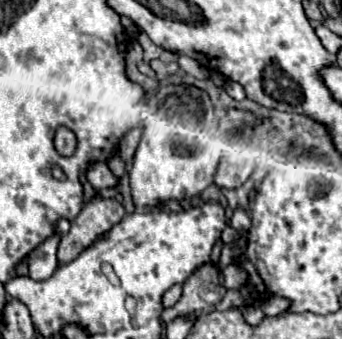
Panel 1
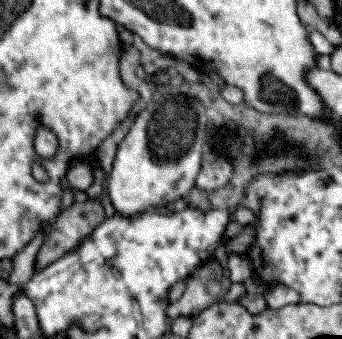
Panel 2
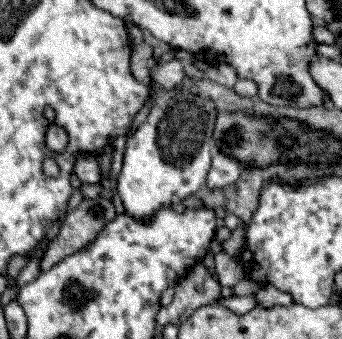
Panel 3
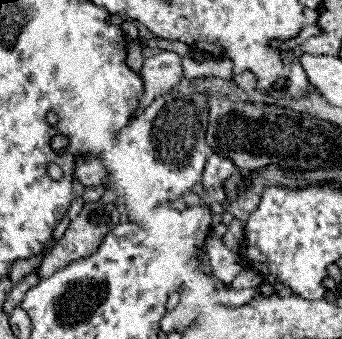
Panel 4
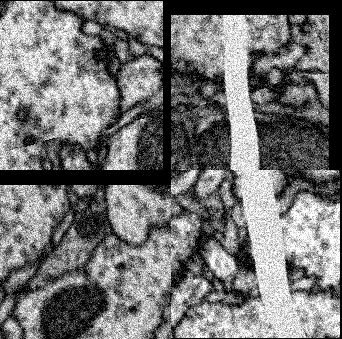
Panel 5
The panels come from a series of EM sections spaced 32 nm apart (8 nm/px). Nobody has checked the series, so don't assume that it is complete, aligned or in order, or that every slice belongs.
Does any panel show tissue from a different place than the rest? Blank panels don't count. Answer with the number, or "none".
none

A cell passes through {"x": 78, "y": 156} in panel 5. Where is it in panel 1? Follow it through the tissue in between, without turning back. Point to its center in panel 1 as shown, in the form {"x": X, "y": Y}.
{"x": 98, "y": 174}

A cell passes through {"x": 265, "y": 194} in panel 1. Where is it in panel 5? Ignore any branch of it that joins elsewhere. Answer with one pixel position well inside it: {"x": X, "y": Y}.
{"x": 324, "y": 236}

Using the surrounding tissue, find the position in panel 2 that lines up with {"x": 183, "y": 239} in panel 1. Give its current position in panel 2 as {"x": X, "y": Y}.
{"x": 187, "y": 233}

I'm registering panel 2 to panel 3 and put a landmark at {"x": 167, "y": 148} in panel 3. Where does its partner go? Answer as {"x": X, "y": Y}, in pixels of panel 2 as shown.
{"x": 156, "y": 152}

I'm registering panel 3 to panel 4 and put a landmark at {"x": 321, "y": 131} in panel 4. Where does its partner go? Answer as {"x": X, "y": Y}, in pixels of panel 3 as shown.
{"x": 324, "y": 136}

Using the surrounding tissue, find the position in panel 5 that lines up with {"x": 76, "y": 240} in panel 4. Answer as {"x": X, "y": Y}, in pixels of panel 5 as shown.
{"x": 70, "y": 249}

